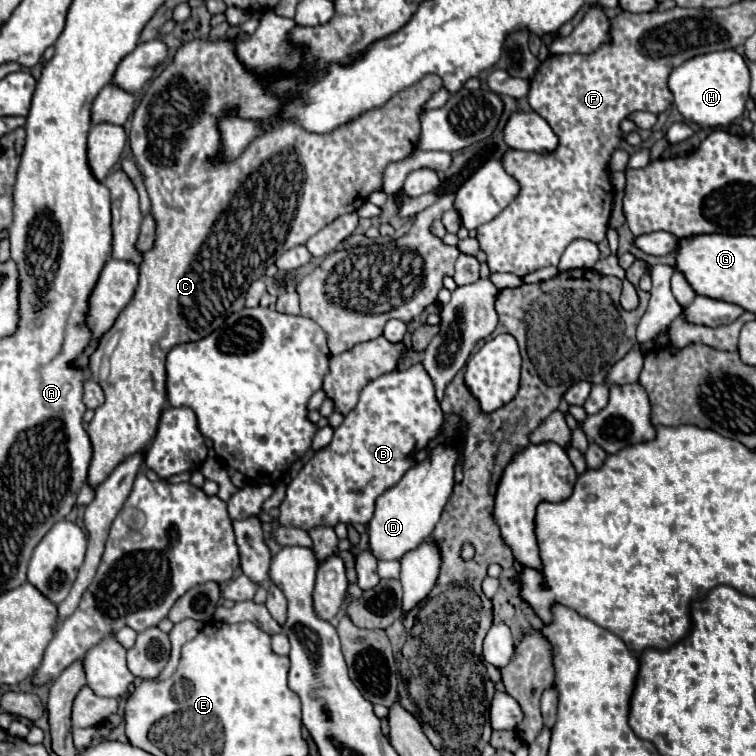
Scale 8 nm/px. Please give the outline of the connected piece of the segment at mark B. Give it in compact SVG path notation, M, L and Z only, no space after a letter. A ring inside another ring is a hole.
M421 364L411 366L405 372L391 372L379 376L369 382L361 390L359 404L345 416L343 424L335 430L329 446L319 450L307 464L305 470L299 472L299 478L293 478L287 488L287 496L281 502L279 524L281 526L297 526L303 530L311 530L315 526L335 526L339 520L345 524L367 524L373 516L377 498L391 486L395 486L401 476L415 464L413 454L427 446L441 428L443 414L439 402L433 392L433 382Z

